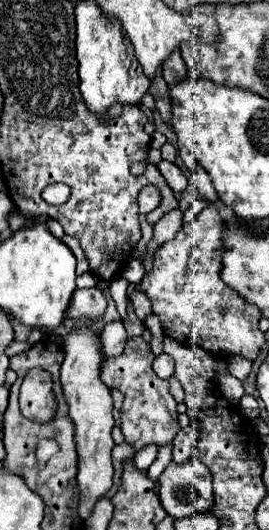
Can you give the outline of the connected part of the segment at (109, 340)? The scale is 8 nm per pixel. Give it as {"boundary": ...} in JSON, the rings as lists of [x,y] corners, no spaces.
{"boundary":[[[112,321],[104,327],[104,331],[100,333],[100,351],[104,355],[104,359],[110,357],[118,357],[124,351],[126,345],[126,329],[122,325],[122,321]]]}

